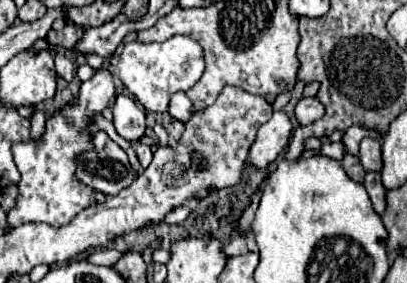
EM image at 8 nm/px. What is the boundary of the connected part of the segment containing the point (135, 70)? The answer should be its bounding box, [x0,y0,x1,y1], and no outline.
[115,35,205,113]

